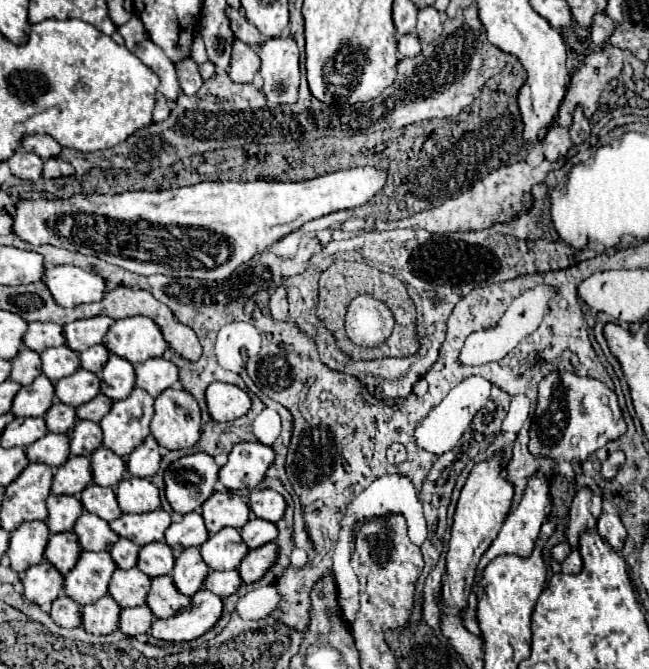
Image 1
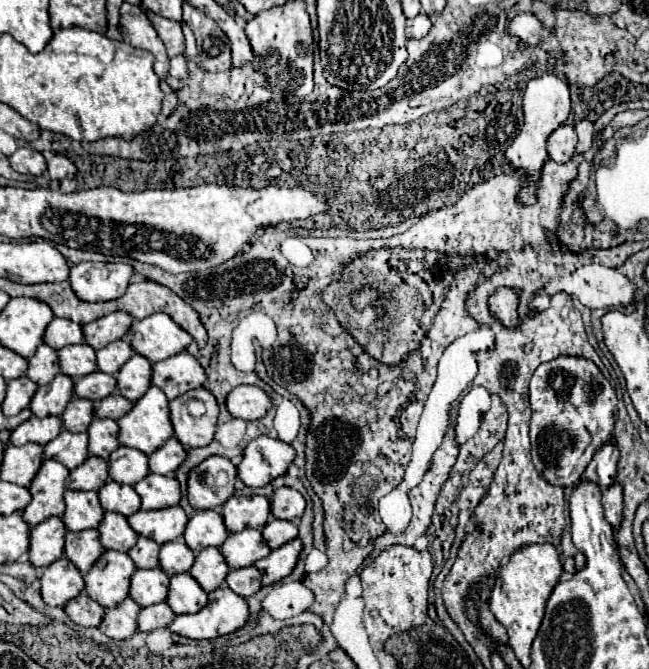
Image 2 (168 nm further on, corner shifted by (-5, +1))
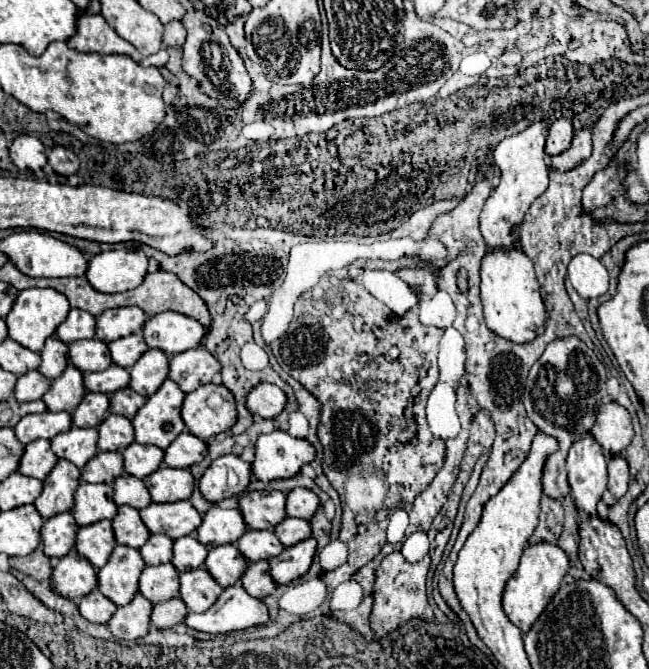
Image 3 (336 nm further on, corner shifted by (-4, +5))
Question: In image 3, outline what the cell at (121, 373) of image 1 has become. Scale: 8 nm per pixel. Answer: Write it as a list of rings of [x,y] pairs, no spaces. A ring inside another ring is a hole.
[[[147,349],[137,361],[133,367],[129,367],[129,375],[131,375],[131,381],[129,381],[129,387],[133,391],[137,391],[139,395],[153,395],[159,385],[165,381],[167,377],[167,371],[169,371],[169,365],[167,365],[167,355],[159,349]]]

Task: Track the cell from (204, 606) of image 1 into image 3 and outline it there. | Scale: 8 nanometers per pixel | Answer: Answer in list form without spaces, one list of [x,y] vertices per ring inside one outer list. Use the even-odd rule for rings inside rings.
[[[239,583],[223,589],[215,605],[205,613],[187,613],[185,625],[205,633],[229,633],[269,621],[267,607],[251,597]]]

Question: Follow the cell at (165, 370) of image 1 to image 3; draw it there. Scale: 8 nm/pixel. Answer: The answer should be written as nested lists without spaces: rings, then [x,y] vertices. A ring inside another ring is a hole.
[[[195,347],[183,353],[177,353],[169,359],[169,379],[173,379],[183,393],[195,391],[199,385],[211,383],[213,375],[219,373],[221,365],[217,359],[203,347]]]

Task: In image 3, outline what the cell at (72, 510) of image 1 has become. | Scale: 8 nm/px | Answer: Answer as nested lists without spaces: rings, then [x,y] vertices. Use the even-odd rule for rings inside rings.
[[[83,481],[75,491],[75,505],[71,511],[77,525],[85,527],[101,519],[113,519],[117,515],[117,505],[113,503],[111,493],[113,489],[107,483],[91,485]]]

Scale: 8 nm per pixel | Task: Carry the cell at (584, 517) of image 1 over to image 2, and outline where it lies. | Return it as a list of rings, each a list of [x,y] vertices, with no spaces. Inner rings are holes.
[[[610,439],[594,453],[594,457],[588,463],[582,477],[588,479],[588,481],[596,481],[604,489],[604,487],[612,485],[612,481],[616,477],[618,459],[620,459],[620,451],[618,451],[616,443]]]

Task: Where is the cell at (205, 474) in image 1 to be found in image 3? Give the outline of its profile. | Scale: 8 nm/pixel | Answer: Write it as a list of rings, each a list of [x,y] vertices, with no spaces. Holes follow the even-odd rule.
[[[223,455],[215,459],[203,473],[199,481],[199,491],[207,501],[219,503],[221,499],[243,493],[249,481],[251,465],[241,461],[237,455]]]

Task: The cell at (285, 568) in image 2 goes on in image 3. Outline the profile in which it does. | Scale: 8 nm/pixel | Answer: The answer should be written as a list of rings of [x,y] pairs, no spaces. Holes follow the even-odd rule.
[[[309,537],[307,541],[299,541],[297,545],[285,547],[281,555],[269,559],[269,573],[275,583],[291,583],[293,579],[305,575],[311,567],[311,559],[315,555],[317,541]]]

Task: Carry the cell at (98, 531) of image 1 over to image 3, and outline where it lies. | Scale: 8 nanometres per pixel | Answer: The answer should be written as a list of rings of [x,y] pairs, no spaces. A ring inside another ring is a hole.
[[[121,505],[111,523],[113,523],[115,541],[121,545],[129,545],[129,547],[139,549],[149,537],[149,529],[143,525],[139,511],[131,509],[129,505]]]

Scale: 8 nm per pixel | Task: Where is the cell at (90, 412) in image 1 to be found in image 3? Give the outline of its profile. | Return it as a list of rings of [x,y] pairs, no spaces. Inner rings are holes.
[[[125,387],[125,389],[115,391],[115,393],[109,397],[109,403],[111,403],[111,405],[109,405],[109,413],[117,413],[117,415],[123,415],[123,417],[131,419],[145,401],[147,401],[147,399],[145,399],[143,395],[139,395],[139,393],[135,393],[133,389]]]

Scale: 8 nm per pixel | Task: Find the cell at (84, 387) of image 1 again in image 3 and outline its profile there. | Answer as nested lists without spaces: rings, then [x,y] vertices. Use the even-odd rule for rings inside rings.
[[[111,365],[105,371],[97,371],[97,373],[83,373],[85,389],[95,391],[95,393],[105,393],[105,395],[111,395],[127,387],[129,379],[131,379],[129,371],[119,365]]]

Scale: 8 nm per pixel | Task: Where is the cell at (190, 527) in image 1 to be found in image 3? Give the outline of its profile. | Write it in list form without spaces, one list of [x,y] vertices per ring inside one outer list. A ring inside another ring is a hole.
[[[213,505],[203,515],[203,521],[197,527],[195,535],[203,545],[215,547],[223,543],[235,543],[245,531],[247,531],[247,525],[237,509],[221,509]]]

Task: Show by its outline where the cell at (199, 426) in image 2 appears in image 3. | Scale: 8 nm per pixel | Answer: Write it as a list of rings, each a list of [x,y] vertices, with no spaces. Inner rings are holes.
[[[201,385],[183,399],[181,419],[187,431],[203,441],[227,431],[235,417],[235,399],[223,385]]]

